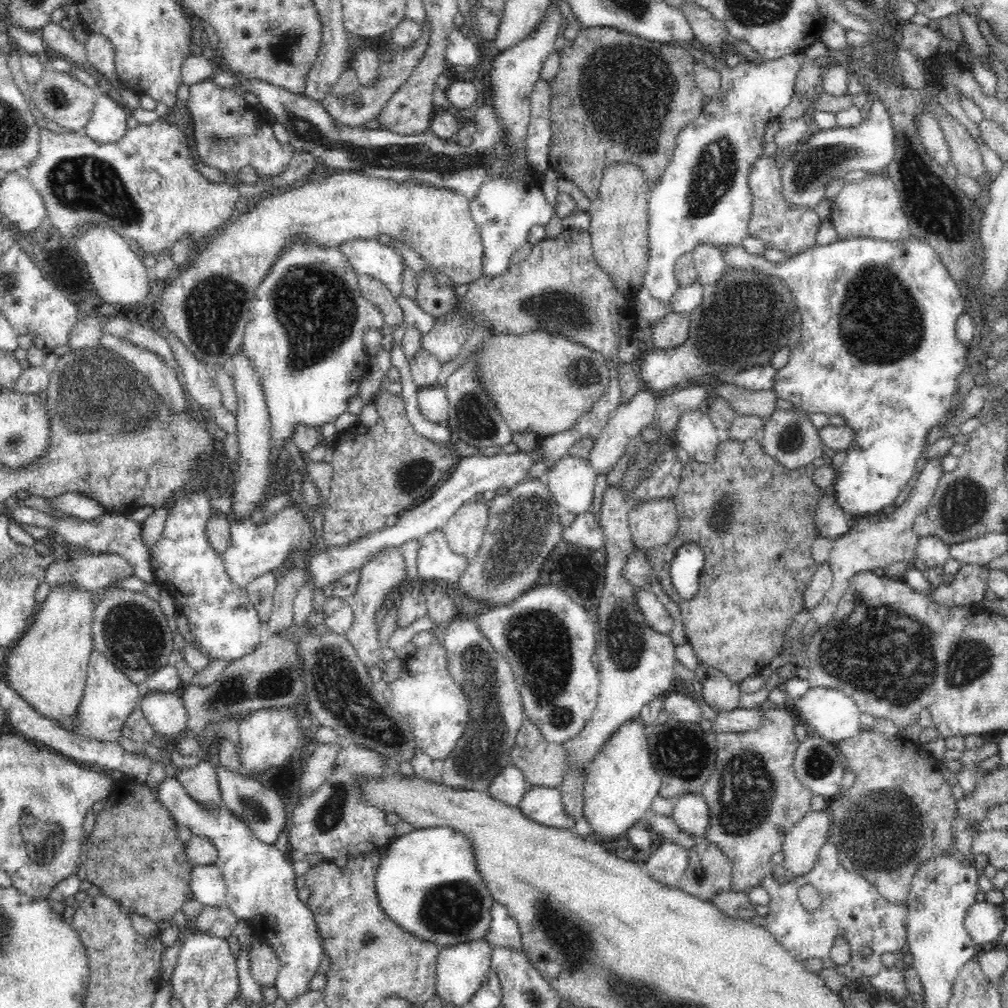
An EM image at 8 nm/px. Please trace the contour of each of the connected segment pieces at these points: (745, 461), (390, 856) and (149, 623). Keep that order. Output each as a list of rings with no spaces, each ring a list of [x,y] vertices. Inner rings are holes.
[[[725,438],[718,443],[716,456],[711,461],[708,461],[708,464],[701,464],[697,460],[690,460],[686,466],[683,466],[681,484],[676,492],[674,492],[674,496],[672,496],[677,511],[677,524],[679,524],[679,527],[667,543],[660,544],[659,547],[644,550],[645,556],[652,563],[656,574],[658,574],[658,578],[660,578],[659,582],[663,591],[680,606],[680,618],[682,618],[686,636],[690,638],[690,640],[687,640],[687,643],[693,648],[693,654],[696,655],[700,663],[723,672],[732,682],[739,683],[749,676],[761,674],[763,668],[780,653],[785,635],[787,634],[788,625],[794,616],[805,608],[804,592],[806,592],[810,580],[819,568],[813,560],[811,550],[814,538],[819,534],[815,523],[815,514],[818,510],[818,502],[820,502],[820,498],[824,495],[823,490],[814,482],[814,472],[815,468],[813,466],[788,470],[783,464],[780,464],[780,461],[775,460],[775,458],[765,452],[759,438],[744,440],[744,442]],[[690,543],[697,544],[702,548],[702,552],[706,556],[706,566],[704,566],[704,570],[700,574],[700,580],[698,580],[698,584],[700,584],[700,588],[697,590],[698,594],[689,599],[682,599],[672,584],[671,564],[678,548],[683,544]]]
[[[423,828],[423,829],[410,829],[408,833],[404,833],[399,837],[396,837],[387,847],[379,848],[379,865],[375,872],[375,894],[377,895],[378,903],[380,903],[380,909],[384,912],[384,916],[388,917],[388,920],[396,924],[402,931],[428,943],[436,944],[438,947],[454,947],[461,943],[472,943],[479,939],[485,939],[488,932],[491,930],[491,909],[493,908],[495,901],[493,894],[486,886],[482,875],[477,871],[476,863],[473,860],[473,851],[471,842],[461,832],[453,830],[452,828]]]
[[[116,586],[103,589],[100,593],[100,602],[92,613],[93,645],[120,672],[139,685],[158,668],[168,665],[173,649],[172,638],[175,635],[166,623],[168,616],[160,609],[158,601],[154,601],[146,593]]]

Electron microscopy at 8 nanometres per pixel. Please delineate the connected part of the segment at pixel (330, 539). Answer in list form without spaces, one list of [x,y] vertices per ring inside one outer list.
[[[386,388],[379,391],[373,400],[377,408],[380,421],[368,428],[356,428],[356,436],[339,434],[334,440],[334,457],[332,465],[332,486],[330,486],[329,504],[323,512],[324,545],[330,547],[344,547],[356,540],[364,539],[370,532],[386,528],[386,518],[390,514],[401,514],[404,510],[416,508],[426,498],[430,497],[436,487],[442,482],[446,474],[442,470],[450,470],[454,466],[454,456],[448,447],[442,448],[439,443],[425,438],[414,431],[412,424],[406,417],[404,399],[396,396]]]

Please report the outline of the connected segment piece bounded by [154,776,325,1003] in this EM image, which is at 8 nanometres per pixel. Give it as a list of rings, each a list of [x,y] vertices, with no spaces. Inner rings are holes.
[[[166,777],[158,786],[156,793],[158,799],[170,812],[179,826],[186,826],[194,835],[208,838],[217,850],[217,861],[215,865],[222,871],[226,893],[226,905],[234,913],[239,921],[246,921],[255,930],[255,937],[270,944],[276,955],[280,959],[281,968],[275,981],[275,987],[279,996],[287,1003],[296,999],[296,996],[302,996],[304,992],[309,991],[309,984],[314,975],[318,972],[323,950],[323,940],[319,934],[319,928],[312,915],[308,904],[300,901],[298,898],[298,888],[296,888],[296,874],[292,862],[286,858],[284,851],[280,851],[275,845],[264,844],[254,833],[252,828],[248,827],[247,820],[242,819],[240,815],[232,813],[226,806],[202,805],[194,800],[185,791],[180,781],[175,777]]]

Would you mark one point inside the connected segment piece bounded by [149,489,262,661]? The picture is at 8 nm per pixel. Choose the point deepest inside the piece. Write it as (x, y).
(224, 624)

